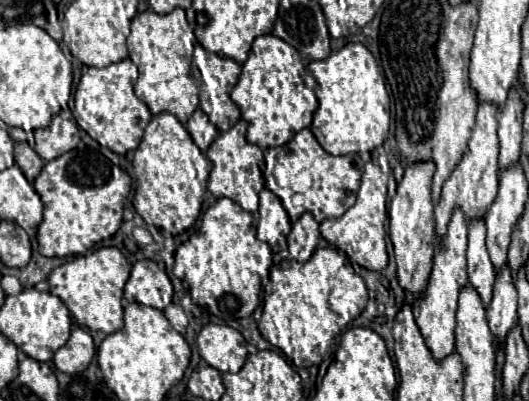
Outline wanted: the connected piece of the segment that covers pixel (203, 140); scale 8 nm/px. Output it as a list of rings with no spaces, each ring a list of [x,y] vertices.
[[[197,108],[193,112],[193,116],[189,118],[189,122],[185,126],[187,126],[187,132],[191,134],[193,142],[199,146],[201,152],[205,152],[209,148],[209,144],[217,138],[217,128],[209,122],[207,114],[201,108]]]

